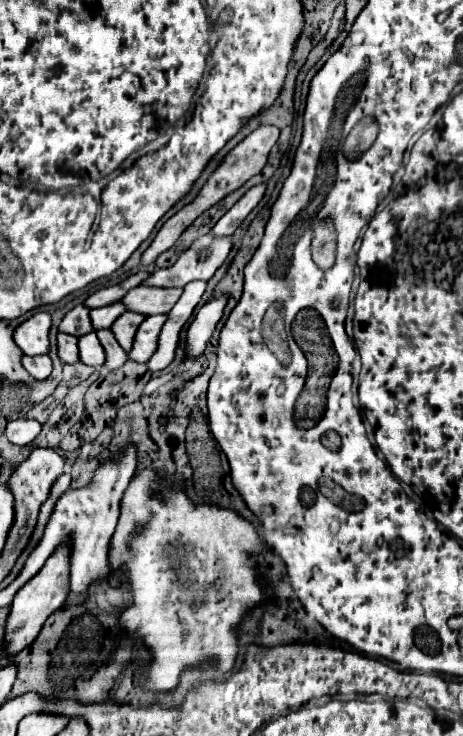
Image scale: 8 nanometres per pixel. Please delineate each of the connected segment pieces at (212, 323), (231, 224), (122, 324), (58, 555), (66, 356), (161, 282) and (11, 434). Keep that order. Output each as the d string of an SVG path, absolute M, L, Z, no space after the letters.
M220 296L216 300L206 302L204 306L200 306L196 310L196 314L186 330L186 348L184 348L186 360L196 360L204 352L208 338L212 336L218 320L222 318L224 304L226 304L226 298Z
M258 184L254 188L250 188L218 222L216 226L210 230L212 236L232 236L234 230L242 224L242 220L254 210L254 206L262 200L266 190L266 184Z
M124 312L122 316L116 318L116 324L112 324L112 334L118 340L118 344L122 344L122 348L128 352L132 348L132 340L134 340L134 332L138 328L138 324L144 320L144 316L136 314L136 312Z
M64 542L52 552L52 556L46 560L40 572L32 576L14 596L12 610L6 624L6 634L4 634L4 648L10 656L14 656L16 652L20 652L22 648L34 642L46 618L64 604L64 600L68 598L68 592L70 592L70 544Z
M58 334L56 336L58 342L58 356L64 364L74 364L78 362L78 338L70 336L70 334Z
M210 234L198 238L170 268L154 270L142 286L184 288L192 280L210 280L222 266L232 248L230 238L212 238Z
M18 418L18 420L10 420L8 426L6 426L6 436L12 444L18 444L18 446L26 446L30 444L38 432L40 432L42 424L34 418Z

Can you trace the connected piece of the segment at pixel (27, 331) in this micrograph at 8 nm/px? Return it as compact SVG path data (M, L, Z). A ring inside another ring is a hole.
M36 312L28 320L24 320L20 326L16 326L14 342L28 356L46 354L50 348L48 330L50 330L50 314Z

